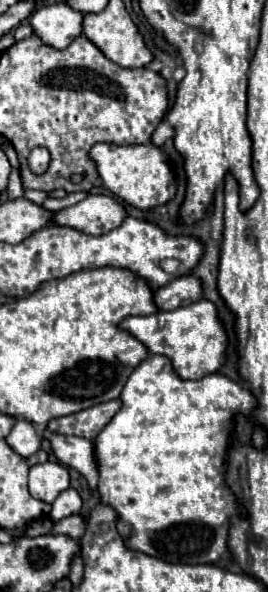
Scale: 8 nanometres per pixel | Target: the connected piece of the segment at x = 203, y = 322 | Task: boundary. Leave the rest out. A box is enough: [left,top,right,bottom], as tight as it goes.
[120,299,226,379]

